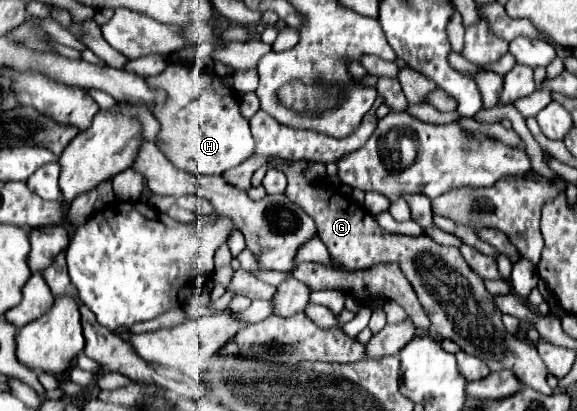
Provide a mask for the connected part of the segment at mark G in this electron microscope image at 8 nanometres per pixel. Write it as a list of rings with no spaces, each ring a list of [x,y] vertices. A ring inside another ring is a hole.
[[[306,160],[290,162],[278,168],[288,178],[286,196],[316,220],[320,240],[328,246],[328,252],[332,252],[336,260],[344,260],[344,268],[368,270],[376,264],[396,262],[426,310],[434,334],[456,342],[464,352],[486,362],[492,372],[500,372],[502,368],[512,370],[526,386],[544,394],[552,394],[552,388],[546,384],[546,368],[536,346],[506,332],[502,324],[502,312],[494,304],[494,296],[486,290],[484,280],[462,260],[458,248],[442,246],[424,234],[406,236],[386,232],[366,208],[362,208],[354,198],[342,194],[340,188],[332,186],[326,176],[308,180],[304,176],[306,168]]]

